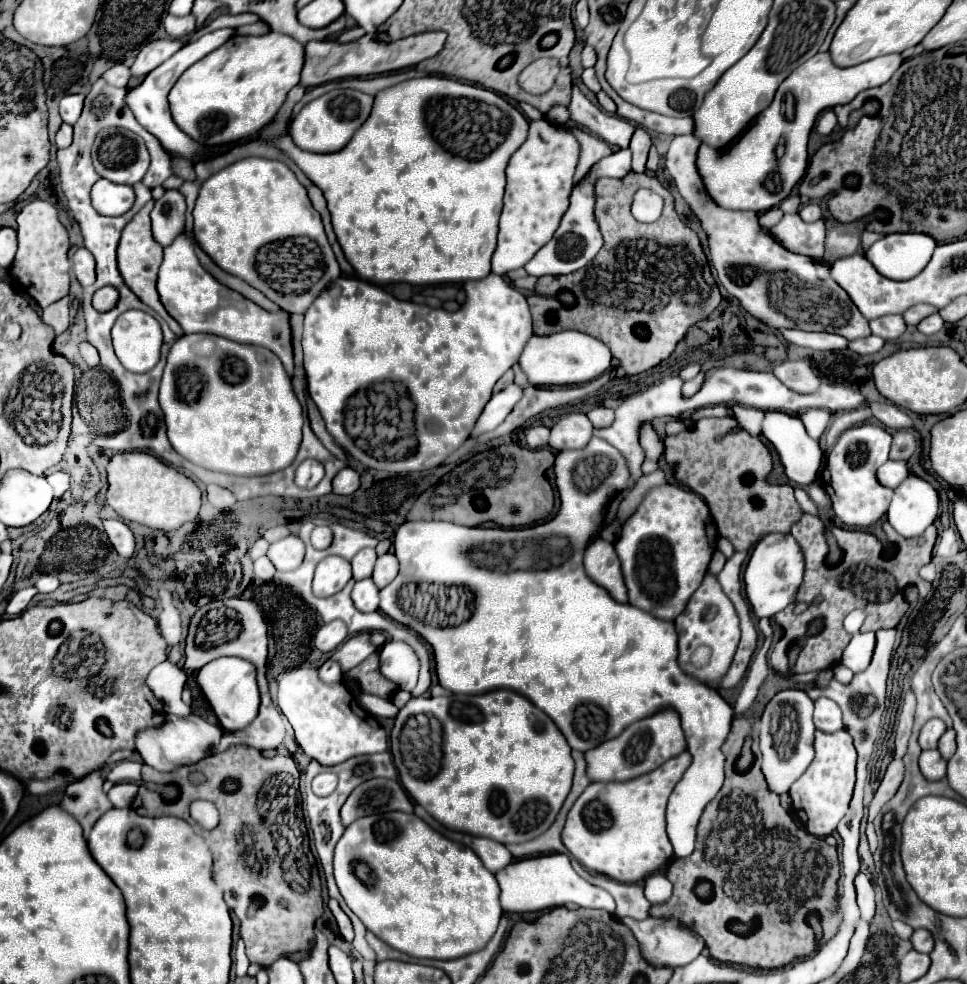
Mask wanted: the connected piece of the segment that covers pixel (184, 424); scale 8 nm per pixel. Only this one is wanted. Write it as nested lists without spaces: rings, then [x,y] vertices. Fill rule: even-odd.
[[[209,334],[177,338],[167,356],[159,404],[165,412],[171,446],[183,458],[207,470],[235,476],[265,476],[287,468],[301,444],[303,408],[281,360],[275,354],[265,354],[259,360],[255,346],[227,338]],[[203,340],[215,342],[215,350],[209,356],[193,350]],[[195,372],[203,376],[203,388],[197,400],[187,402],[179,396],[179,388],[181,384],[183,388],[195,388],[195,384],[199,388]]]

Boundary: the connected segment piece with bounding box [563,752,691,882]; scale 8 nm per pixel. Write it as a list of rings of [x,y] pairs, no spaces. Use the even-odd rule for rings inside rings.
[[[683,752],[651,774],[625,780],[623,784],[591,782],[567,814],[563,828],[565,848],[585,870],[605,874],[619,882],[641,882],[649,874],[663,870],[673,858],[673,848],[665,832],[665,806],[689,764],[691,754]]]

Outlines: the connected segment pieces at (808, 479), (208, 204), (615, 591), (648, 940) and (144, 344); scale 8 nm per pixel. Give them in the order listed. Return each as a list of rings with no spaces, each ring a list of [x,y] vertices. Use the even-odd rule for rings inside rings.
[[[765,412],[763,436],[775,446],[775,450],[777,450],[777,454],[779,454],[783,466],[785,466],[785,474],[793,484],[807,486],[815,480],[817,470],[821,466],[823,452],[819,448],[819,442],[809,438],[803,422],[797,416],[791,416],[791,414],[785,414],[785,412]]]
[[[245,158],[215,172],[199,186],[193,218],[195,238],[199,246],[213,258],[213,262],[225,272],[239,276],[253,288],[261,290],[271,302],[289,314],[305,314],[313,300],[341,276],[319,212],[315,212],[307,198],[307,190],[283,162],[267,158]]]
[[[591,542],[585,552],[585,572],[595,584],[603,586],[617,602],[627,602],[627,588],[621,574],[621,562],[611,542]]]
[[[649,916],[649,918],[641,920],[641,922],[631,920],[631,918],[621,918],[621,922],[627,924],[633,930],[633,934],[635,934],[635,938],[639,942],[643,958],[653,966],[669,966],[669,968],[685,966],[685,964],[693,962],[701,954],[701,950],[705,948],[705,942],[703,942],[701,936],[697,936],[691,928],[683,926],[679,920],[673,920],[673,918],[667,920],[667,918]]]
[[[141,310],[123,312],[113,330],[113,348],[121,364],[137,374],[149,372],[159,362],[163,344],[159,322]]]

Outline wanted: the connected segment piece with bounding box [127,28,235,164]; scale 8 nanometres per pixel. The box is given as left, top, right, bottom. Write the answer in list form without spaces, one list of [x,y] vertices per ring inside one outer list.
[[[219,29],[207,33],[205,36],[201,36],[201,38],[195,40],[195,42],[185,44],[175,56],[171,56],[171,58],[165,60],[159,68],[155,68],[155,72],[147,74],[145,80],[143,80],[137,88],[133,88],[133,90],[127,92],[127,104],[129,104],[129,108],[133,110],[133,114],[135,114],[135,118],[139,120],[139,124],[141,124],[147,132],[151,132],[151,134],[163,144],[163,148],[167,148],[167,152],[177,154],[177,156],[181,156],[181,158],[193,162],[193,164],[199,162],[199,160],[207,160],[207,158],[219,156],[219,154],[227,152],[231,146],[203,146],[203,144],[191,140],[187,134],[183,134],[183,132],[177,128],[177,124],[173,122],[173,118],[171,118],[169,102],[167,102],[167,94],[169,94],[169,90],[173,88],[173,84],[177,82],[177,78],[179,78],[179,76],[181,76],[191,64],[195,64],[197,60],[201,60],[203,56],[207,56],[209,52],[222,46],[234,35],[235,30],[233,29]]]

